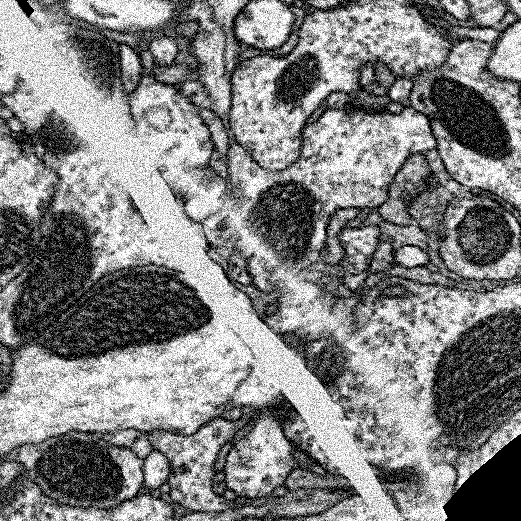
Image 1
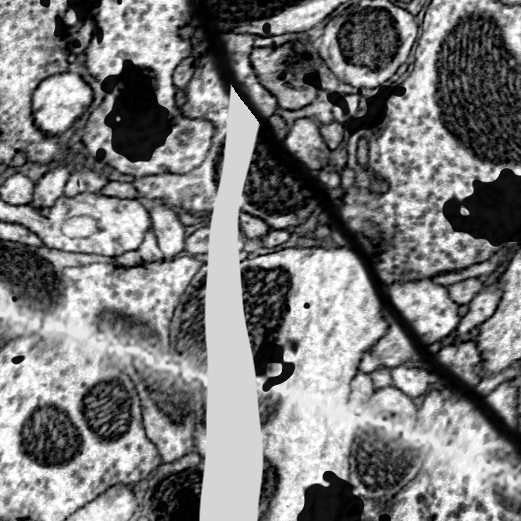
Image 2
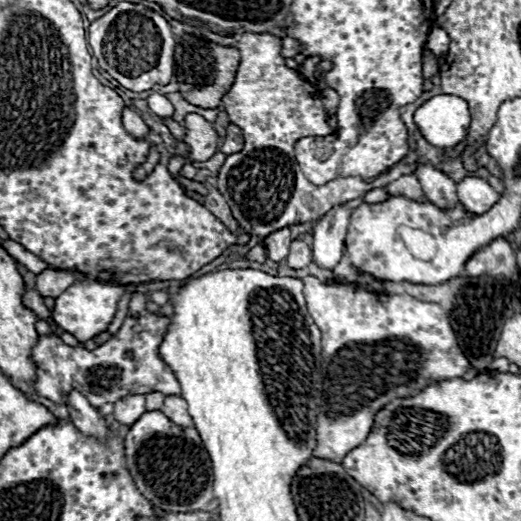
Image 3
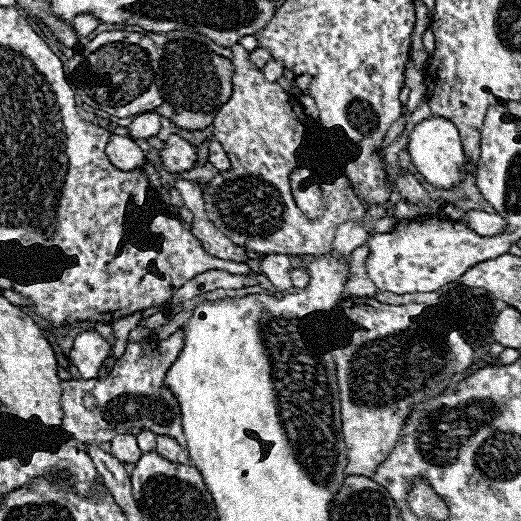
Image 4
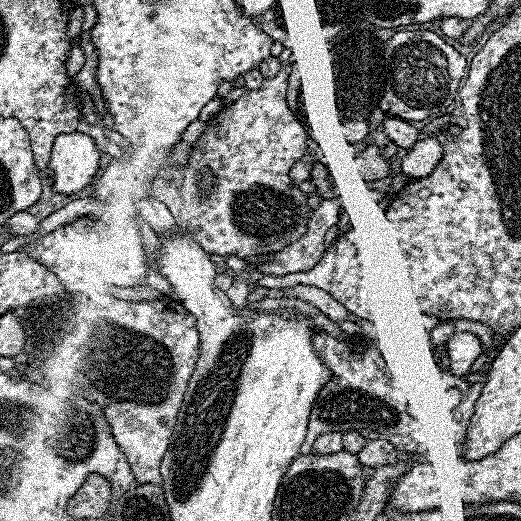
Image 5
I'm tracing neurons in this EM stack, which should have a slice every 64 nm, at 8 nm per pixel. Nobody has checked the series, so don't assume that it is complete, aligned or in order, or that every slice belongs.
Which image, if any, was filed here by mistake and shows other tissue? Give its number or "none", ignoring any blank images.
none

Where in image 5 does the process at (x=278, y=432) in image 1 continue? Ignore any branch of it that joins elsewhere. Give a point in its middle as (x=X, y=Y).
(x=464, y=349)

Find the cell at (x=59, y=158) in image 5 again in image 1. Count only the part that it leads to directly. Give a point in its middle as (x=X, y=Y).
(x=264, y=24)

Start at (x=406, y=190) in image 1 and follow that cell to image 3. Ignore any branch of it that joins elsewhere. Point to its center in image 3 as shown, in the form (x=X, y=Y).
(x=204, y=69)

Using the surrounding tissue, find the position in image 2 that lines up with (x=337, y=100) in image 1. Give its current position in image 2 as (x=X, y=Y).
(x=183, y=68)

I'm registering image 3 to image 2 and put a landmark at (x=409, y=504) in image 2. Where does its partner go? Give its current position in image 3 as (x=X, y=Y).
(x=148, y=520)

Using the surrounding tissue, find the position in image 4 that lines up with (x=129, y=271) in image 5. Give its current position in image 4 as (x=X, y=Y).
(x=392, y=280)

